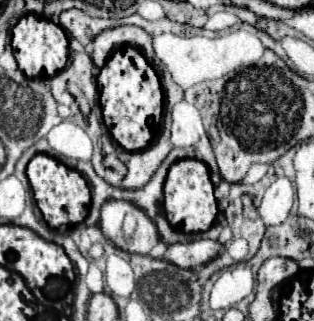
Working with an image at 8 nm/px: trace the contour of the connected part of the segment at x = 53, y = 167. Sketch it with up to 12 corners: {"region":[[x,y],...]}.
{"region":[[36,154],[28,180],[50,228],[84,222],[90,188],[80,172]]}

